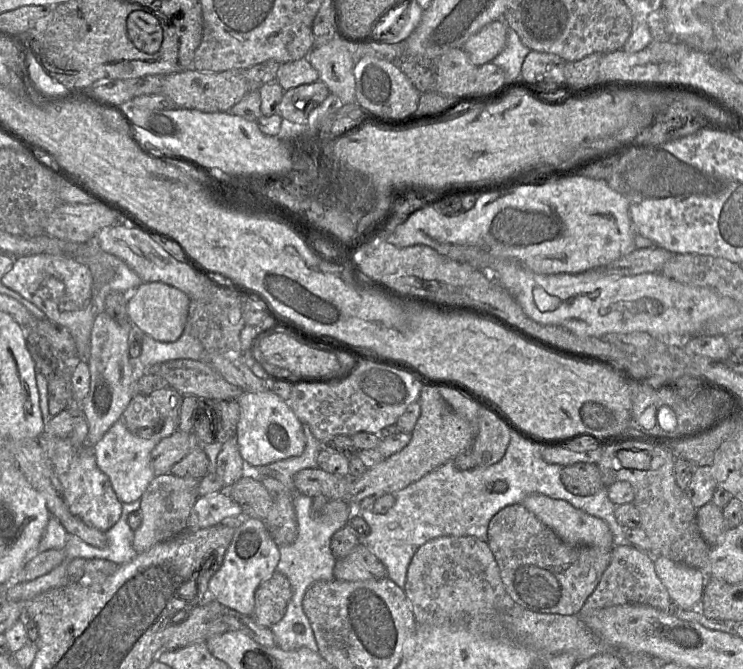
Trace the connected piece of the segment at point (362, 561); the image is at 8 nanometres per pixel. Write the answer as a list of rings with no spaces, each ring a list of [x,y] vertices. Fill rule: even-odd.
[[[363,543],[358,544],[347,556],[336,559],[333,574],[335,579],[349,582],[387,578],[385,566]]]

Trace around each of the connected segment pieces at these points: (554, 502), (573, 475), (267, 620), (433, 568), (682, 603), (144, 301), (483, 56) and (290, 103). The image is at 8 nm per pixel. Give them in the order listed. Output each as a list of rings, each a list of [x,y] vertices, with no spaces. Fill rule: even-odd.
[[[531,494],[521,504],[569,545],[591,545],[604,549],[614,547],[612,532],[604,520],[587,514],[564,500],[553,499],[541,494]]]
[[[575,463],[562,468],[561,480],[566,489],[578,496],[590,496],[605,485],[597,464]]]
[[[275,571],[262,581],[255,591],[254,608],[250,616],[257,625],[270,628],[283,618],[291,597],[292,588],[289,580]]]
[[[441,536],[420,546],[409,564],[403,587],[419,625],[443,625],[467,616],[494,616],[497,602],[506,596],[496,559],[486,541],[474,536]]]
[[[662,556],[654,557],[654,566],[672,603],[682,609],[690,609],[700,603],[708,577],[706,572]]]
[[[163,282],[141,283],[128,295],[127,314],[142,333],[159,342],[174,342],[182,335],[188,317],[190,298]]]
[[[503,20],[494,21],[483,27],[478,33],[471,36],[461,48],[469,57],[470,61],[477,67],[490,63],[499,55],[506,46],[508,26]]]
[[[321,81],[287,90],[279,105],[279,115],[293,123],[306,123],[310,113],[329,95],[328,87]]]

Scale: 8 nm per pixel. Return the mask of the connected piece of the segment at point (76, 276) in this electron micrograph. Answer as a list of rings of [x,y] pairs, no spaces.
[[[49,254],[16,257],[1,283],[35,305],[47,320],[65,327],[76,343],[77,357],[81,361],[88,360],[95,313],[93,275],[84,262]]]

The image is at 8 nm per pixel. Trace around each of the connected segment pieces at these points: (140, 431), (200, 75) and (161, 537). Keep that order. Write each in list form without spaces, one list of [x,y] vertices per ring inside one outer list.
[[[169,387],[150,395],[134,395],[121,420],[132,434],[159,442],[177,430],[182,400],[183,396]]]
[[[191,67],[179,73],[163,76],[160,93],[169,97],[177,108],[213,113],[228,112],[249,93],[249,88],[243,71],[200,72]]]
[[[171,473],[155,476],[140,497],[141,524],[134,530],[133,548],[137,553],[169,540],[188,528],[191,510],[200,497],[200,479],[181,478]]]

